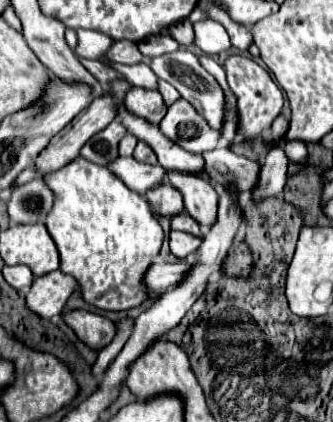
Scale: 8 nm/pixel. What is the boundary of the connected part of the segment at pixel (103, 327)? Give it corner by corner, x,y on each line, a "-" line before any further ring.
82,309
64,311
62,319
78,335
78,339
92,349
106,347
116,333
116,327
110,319
90,311
82,311

